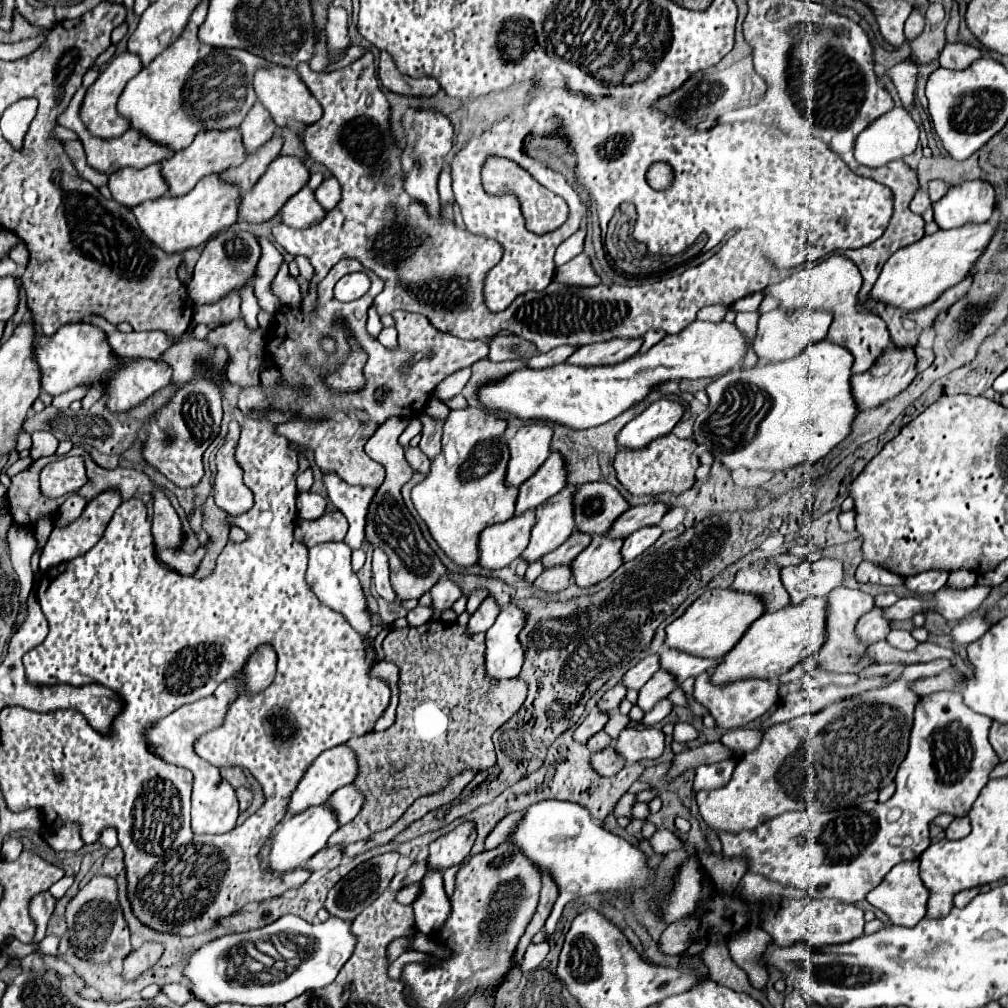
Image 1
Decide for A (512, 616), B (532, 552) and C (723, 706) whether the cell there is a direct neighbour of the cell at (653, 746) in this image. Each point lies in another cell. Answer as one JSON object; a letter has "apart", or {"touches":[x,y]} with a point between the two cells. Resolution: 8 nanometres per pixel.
{"A":"apart","B":"apart","C":"apart"}

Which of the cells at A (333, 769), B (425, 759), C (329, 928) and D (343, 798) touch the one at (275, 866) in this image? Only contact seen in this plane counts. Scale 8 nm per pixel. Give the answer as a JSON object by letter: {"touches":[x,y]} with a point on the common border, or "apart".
{"A":{"touches":[304,810]},"B":{"touches":[330,835]},"C":"apart","D":{"touches":[333,813]}}

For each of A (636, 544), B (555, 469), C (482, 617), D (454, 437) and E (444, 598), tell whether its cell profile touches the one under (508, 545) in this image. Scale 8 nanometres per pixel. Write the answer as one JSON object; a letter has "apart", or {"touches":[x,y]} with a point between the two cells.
{"A":"apart","B":{"touches":[524,512]},"C":"apart","D":{"touches":[483,530]},"E":"apart"}

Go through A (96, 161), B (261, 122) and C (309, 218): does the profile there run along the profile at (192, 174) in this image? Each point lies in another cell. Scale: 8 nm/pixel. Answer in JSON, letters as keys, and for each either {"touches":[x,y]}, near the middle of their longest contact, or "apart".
{"A":{"touches":[167,158]},"B":{"touches":[242,142]},"C":"apart"}

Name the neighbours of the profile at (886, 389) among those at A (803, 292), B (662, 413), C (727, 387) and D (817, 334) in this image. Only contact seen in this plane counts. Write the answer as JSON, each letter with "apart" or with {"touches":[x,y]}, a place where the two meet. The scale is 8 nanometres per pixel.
{"A":{"touches":[874,362]},"B":"apart","C":{"touches":[852,394]},"D":"apart"}

